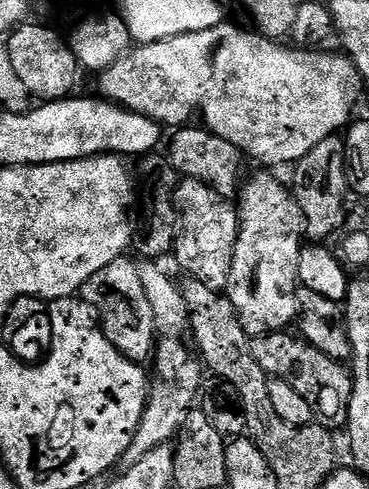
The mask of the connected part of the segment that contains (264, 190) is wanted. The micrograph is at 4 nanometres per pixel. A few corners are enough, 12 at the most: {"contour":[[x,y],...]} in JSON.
{"contour":[[270,172],[242,182],[225,296],[247,336],[299,315],[305,215]]}

